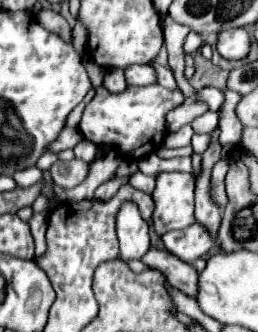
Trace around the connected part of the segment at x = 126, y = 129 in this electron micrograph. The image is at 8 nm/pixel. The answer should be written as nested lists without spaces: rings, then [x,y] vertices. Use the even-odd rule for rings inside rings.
[[[161,85],[147,87],[127,87],[123,93],[111,93],[105,87],[99,87],[93,101],[87,105],[83,119],[79,123],[79,131],[85,139],[95,141],[97,145],[115,143],[119,151],[131,159],[141,159],[155,151],[155,137],[159,133],[159,145],[163,143],[167,125],[165,117],[171,109],[185,101],[181,91],[169,91]]]

